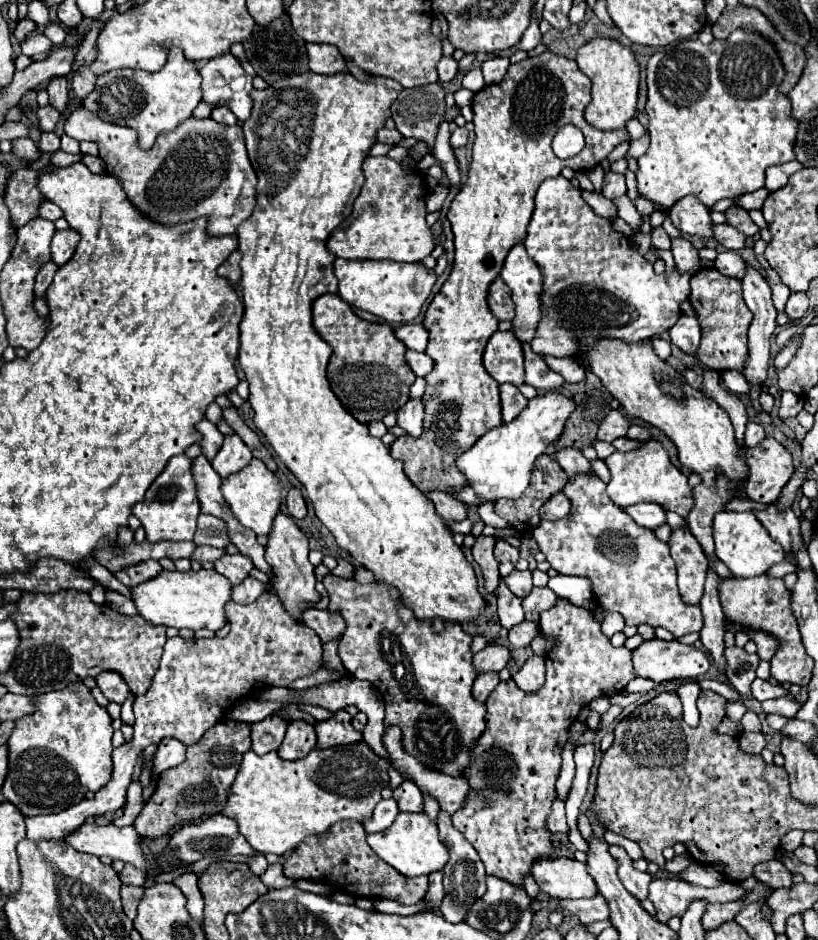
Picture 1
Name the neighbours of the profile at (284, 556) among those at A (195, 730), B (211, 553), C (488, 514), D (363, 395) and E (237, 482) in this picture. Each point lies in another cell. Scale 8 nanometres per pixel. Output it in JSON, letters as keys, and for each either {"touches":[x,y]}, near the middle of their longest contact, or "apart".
{"A":{"touches":[285,608]},"B":"apart","C":"apart","D":"apart","E":{"touches":[273,522]}}

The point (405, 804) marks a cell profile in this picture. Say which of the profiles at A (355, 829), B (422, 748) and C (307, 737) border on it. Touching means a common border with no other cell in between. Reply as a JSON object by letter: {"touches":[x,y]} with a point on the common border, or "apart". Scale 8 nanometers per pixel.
{"A":"apart","B":"apart","C":"apart"}

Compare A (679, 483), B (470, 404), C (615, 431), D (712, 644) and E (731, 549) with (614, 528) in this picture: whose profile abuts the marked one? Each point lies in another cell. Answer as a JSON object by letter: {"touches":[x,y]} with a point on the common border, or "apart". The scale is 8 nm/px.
{"A":{"touches":[611,499]},"B":"apart","C":"apart","D":{"touches":[702,618]},"E":"apart"}

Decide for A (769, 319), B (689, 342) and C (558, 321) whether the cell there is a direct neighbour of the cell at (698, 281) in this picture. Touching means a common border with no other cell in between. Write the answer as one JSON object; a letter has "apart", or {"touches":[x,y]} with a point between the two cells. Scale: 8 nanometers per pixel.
{"A":{"touches":[749,324]},"B":{"touches":[700,334]},"C":{"touches":[690,286]}}

